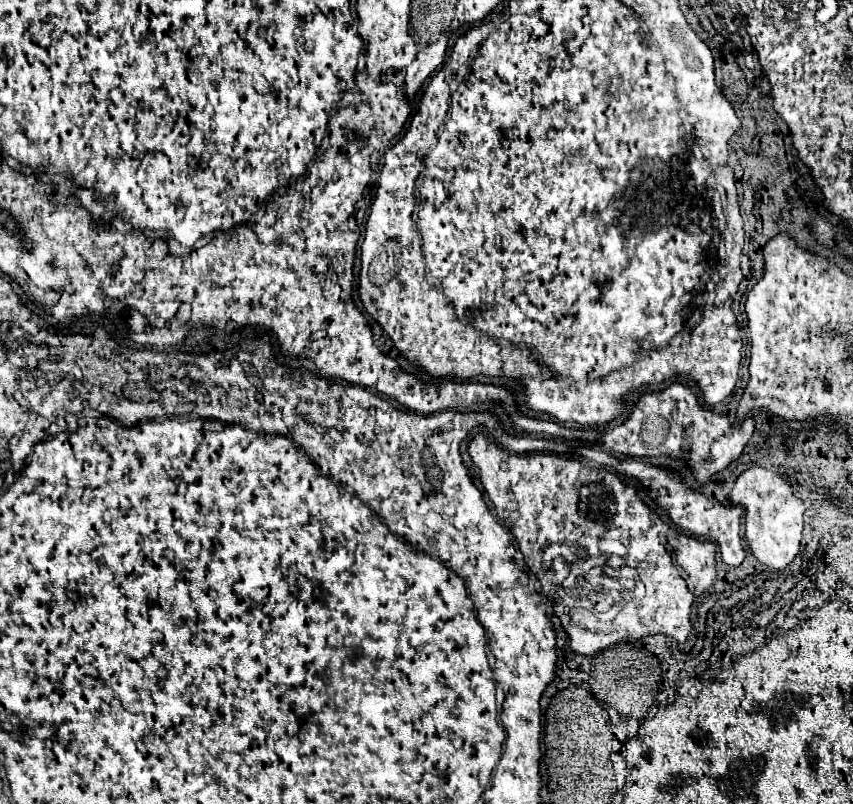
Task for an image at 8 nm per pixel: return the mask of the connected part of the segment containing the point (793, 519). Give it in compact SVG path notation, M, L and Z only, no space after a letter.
M750 468L736 478L736 484L728 496L730 504L744 508L746 542L754 558L776 570L784 570L800 552L802 540L802 502L792 494L792 486L778 474L764 468Z

